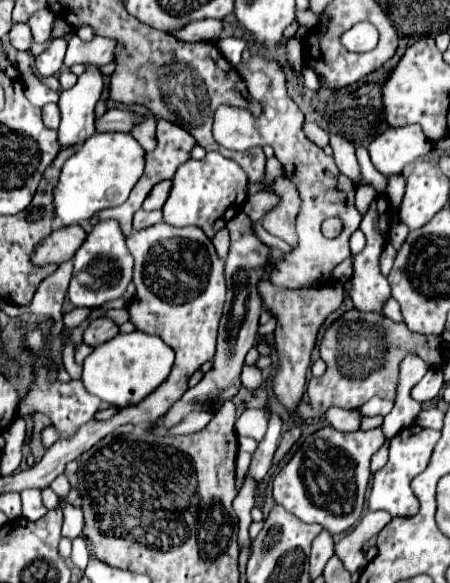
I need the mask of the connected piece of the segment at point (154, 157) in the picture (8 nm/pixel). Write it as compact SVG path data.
M162 118L158 120L156 140L158 140L156 148L154 148L152 152L146 152L146 156L144 156L144 160L146 160L144 174L142 174L142 178L138 180L138 184L132 188L132 192L130 192L128 200L126 200L122 206L106 208L106 210L102 210L102 212L100 212L100 220L102 220L102 218L116 218L116 220L120 222L122 232L124 232L126 236L132 232L132 216L134 216L134 212L142 206L142 202L144 202L144 198L148 196L148 192L152 190L152 186L154 186L154 184L158 184L158 182L162 182L162 180L172 178L172 176L174 176L174 172L178 170L178 166L180 166L180 164L184 164L184 162L190 158L190 152L192 152L194 144L196 144L196 142L194 142L194 138L190 138L190 134L188 134L186 130L182 130L182 128L180 128L180 126L176 126L174 122L166 122L166 120L162 120Z

